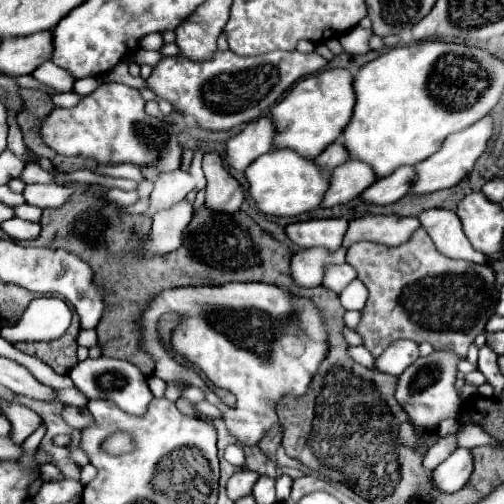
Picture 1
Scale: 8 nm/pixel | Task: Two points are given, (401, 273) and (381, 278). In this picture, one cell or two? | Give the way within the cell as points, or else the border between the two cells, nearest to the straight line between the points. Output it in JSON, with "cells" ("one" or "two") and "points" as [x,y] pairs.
{"cells":"one","points":[[391,271]]}

